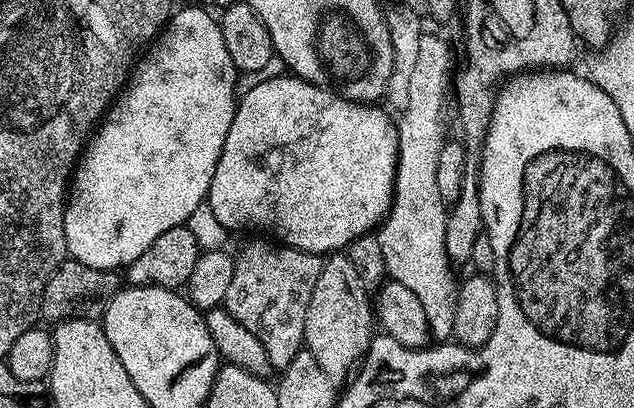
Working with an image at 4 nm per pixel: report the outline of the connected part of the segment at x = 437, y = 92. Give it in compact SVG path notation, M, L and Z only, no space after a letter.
M424 32L416 52L415 66L408 80L408 105L400 112L398 127L397 176L394 178L394 202L383 218L377 236L389 279L404 284L419 299L429 320L431 337L447 341L454 330L456 277L447 256L447 203L441 199L436 183L437 157L444 141L442 104L450 86L450 48L436 34Z

